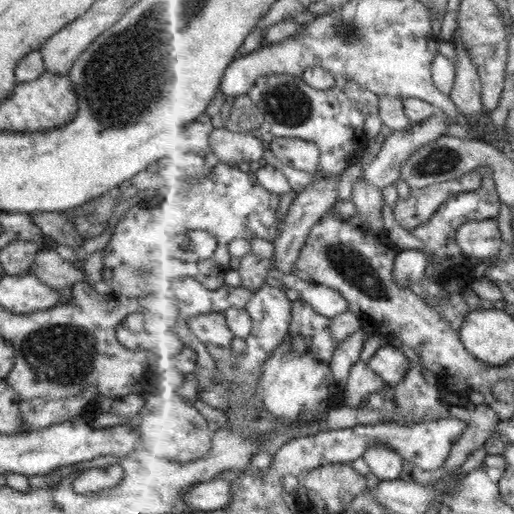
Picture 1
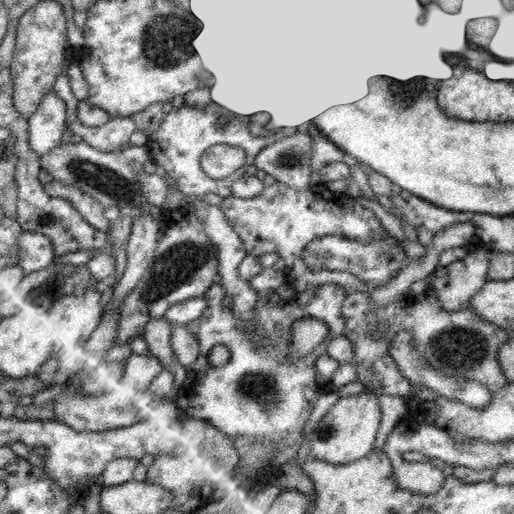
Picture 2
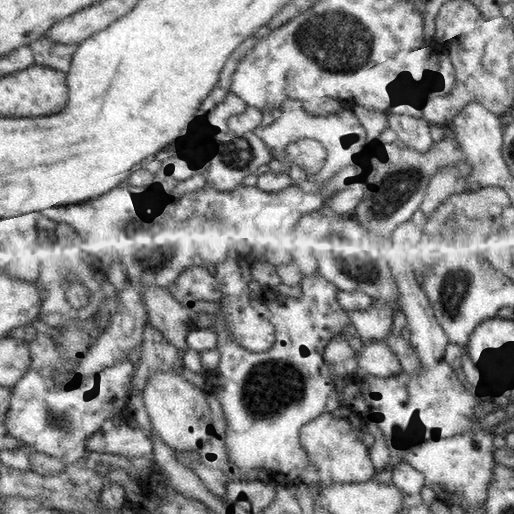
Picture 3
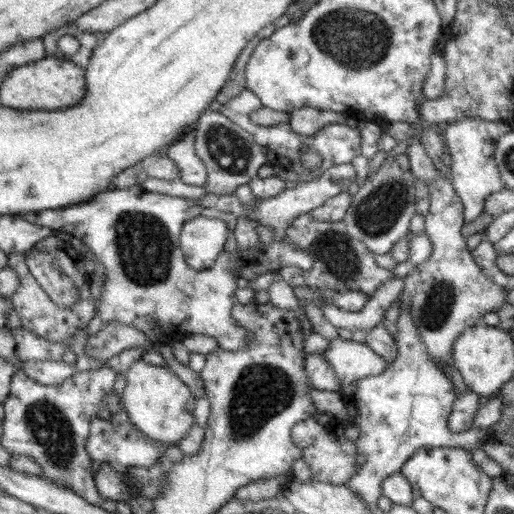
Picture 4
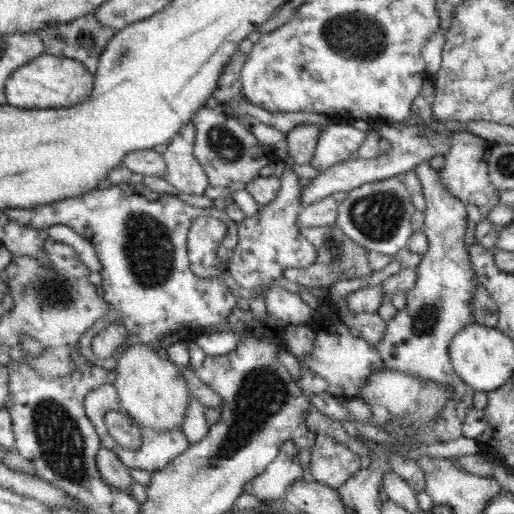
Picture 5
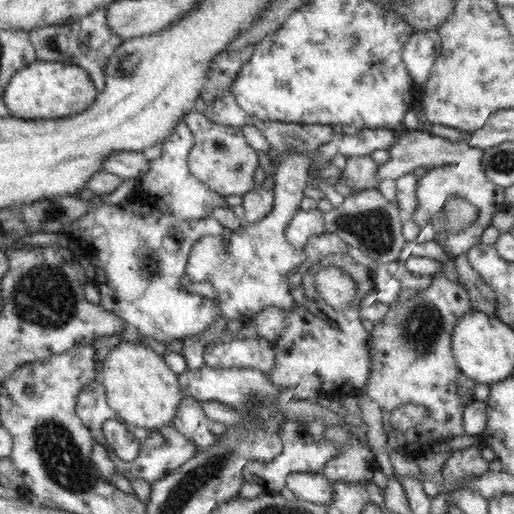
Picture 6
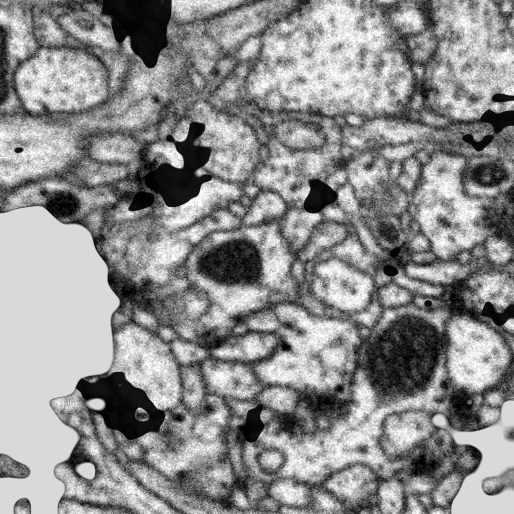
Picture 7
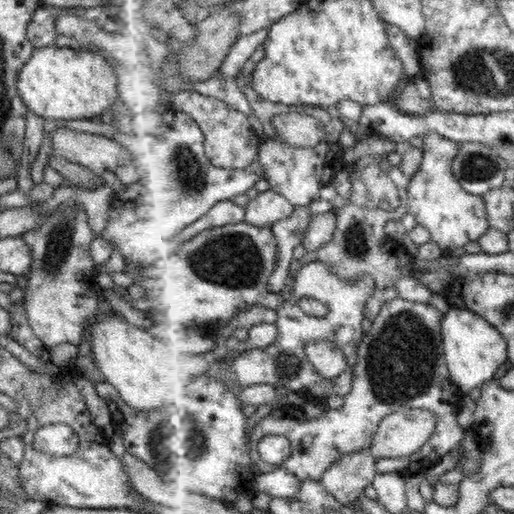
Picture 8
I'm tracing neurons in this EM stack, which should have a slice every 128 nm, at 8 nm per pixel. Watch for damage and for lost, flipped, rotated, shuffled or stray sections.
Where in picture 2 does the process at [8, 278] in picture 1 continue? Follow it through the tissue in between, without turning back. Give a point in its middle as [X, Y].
[509, 305]

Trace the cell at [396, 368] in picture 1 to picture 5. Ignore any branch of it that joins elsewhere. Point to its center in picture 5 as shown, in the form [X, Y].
[345, 362]

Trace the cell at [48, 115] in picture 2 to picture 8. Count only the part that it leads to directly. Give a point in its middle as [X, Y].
[452, 217]

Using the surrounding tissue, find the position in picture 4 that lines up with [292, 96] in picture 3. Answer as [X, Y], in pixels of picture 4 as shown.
[306, 92]

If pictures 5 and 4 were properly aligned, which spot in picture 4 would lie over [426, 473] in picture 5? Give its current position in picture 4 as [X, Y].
[426, 473]

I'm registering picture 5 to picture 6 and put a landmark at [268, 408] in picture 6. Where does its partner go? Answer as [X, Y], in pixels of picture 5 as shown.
[274, 399]

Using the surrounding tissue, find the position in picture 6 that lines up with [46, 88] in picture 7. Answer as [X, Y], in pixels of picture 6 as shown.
[40, 97]

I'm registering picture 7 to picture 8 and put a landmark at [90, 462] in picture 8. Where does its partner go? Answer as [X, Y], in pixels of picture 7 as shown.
[89, 455]

